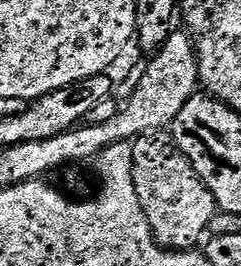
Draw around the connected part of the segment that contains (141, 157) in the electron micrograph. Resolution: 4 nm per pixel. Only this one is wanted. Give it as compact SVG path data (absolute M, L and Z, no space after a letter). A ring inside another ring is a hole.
M157 132L152 136L139 137L132 143L131 177L155 241L170 250L188 250L194 245L193 241L212 224L213 217L219 214L219 207L191 160L167 134Z

